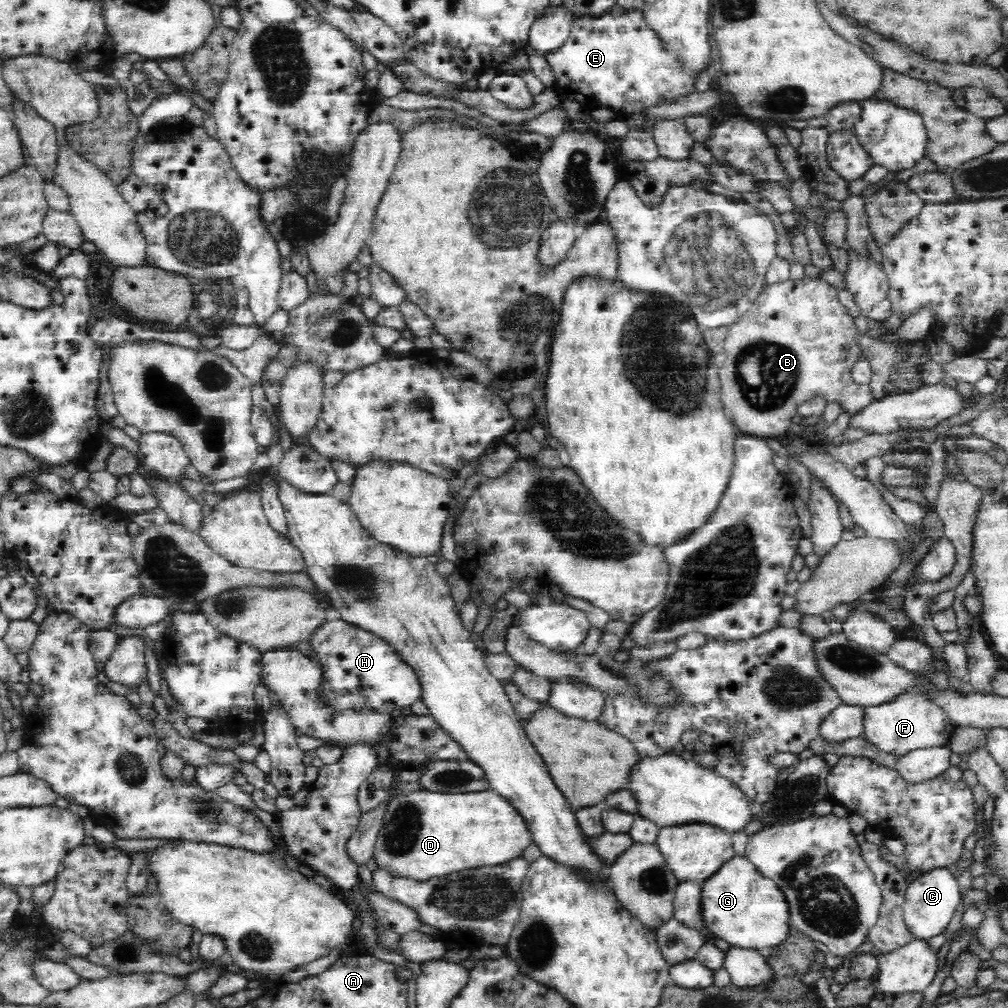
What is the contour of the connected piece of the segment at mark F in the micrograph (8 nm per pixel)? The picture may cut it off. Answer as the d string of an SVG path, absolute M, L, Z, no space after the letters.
M902 694L897 699L864 710L864 736L882 752L902 756L916 748L948 745L955 726L944 712L917 694Z

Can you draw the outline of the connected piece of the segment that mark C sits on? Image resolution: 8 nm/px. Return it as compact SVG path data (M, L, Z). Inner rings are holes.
M948 866L931 868L907 884L904 904L901 906L908 929L922 940L940 935L947 928L958 904L960 904L960 886Z

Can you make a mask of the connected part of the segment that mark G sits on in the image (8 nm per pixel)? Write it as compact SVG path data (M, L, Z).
M734 856L702 884L701 901L707 928L731 947L767 953L770 948L782 944L792 930L786 895L745 856Z

